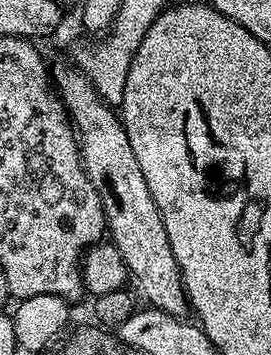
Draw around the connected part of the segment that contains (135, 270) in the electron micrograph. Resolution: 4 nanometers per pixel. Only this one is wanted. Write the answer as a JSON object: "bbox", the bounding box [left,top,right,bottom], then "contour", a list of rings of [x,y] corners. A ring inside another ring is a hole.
{"bbox":[52,63,188,316],"contour":[[[67,63],[53,68],[52,79],[80,136],[82,167],[100,197],[109,242],[120,253],[133,282],[134,279],[138,282],[137,294],[142,294],[149,306],[169,315],[185,316],[188,304],[180,265],[176,265],[172,245],[168,245],[160,209],[156,209],[156,201],[152,201],[152,193],[148,193],[148,181],[144,181],[144,173],[140,173],[140,164],[136,162],[136,153],[132,153],[132,141],[128,141],[119,112],[102,100],[83,71]]]}

